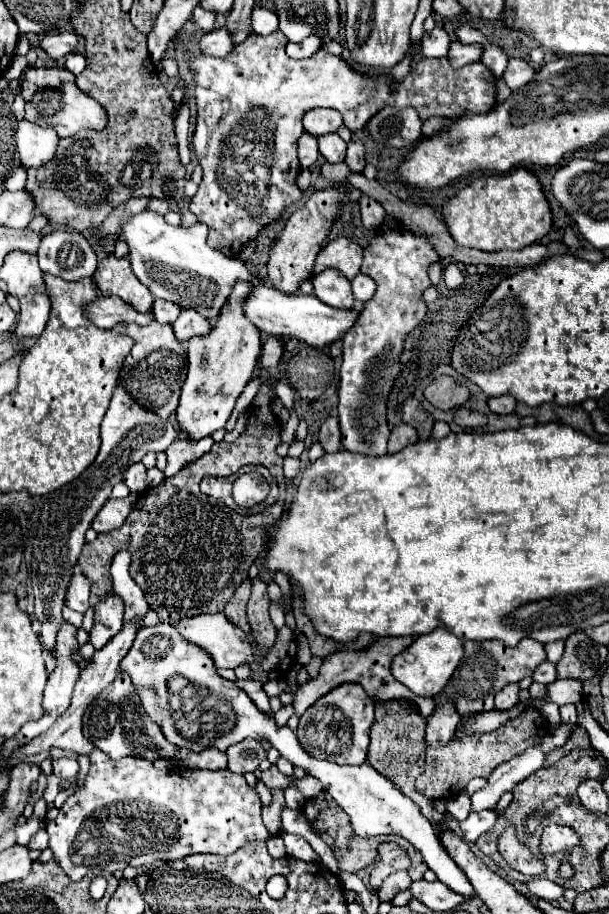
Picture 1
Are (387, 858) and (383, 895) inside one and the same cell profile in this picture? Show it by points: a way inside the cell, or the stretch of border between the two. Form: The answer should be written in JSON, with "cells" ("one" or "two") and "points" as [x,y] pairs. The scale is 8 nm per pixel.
{"cells":"two","points":[[377,893],[380,890],[380,887],[382,886],[384,879],[388,877],[388,875],[391,875],[392,873],[401,870],[409,870]]}

